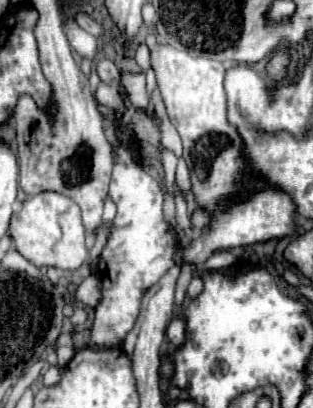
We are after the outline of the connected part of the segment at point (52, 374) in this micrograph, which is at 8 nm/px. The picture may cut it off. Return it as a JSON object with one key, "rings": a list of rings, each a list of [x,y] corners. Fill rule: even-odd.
{"rings":[[[57,365],[57,367],[47,367],[45,369],[45,375],[43,375],[43,385],[49,387],[49,385],[57,385],[57,381],[61,381],[61,373],[63,373],[63,367]]]}

